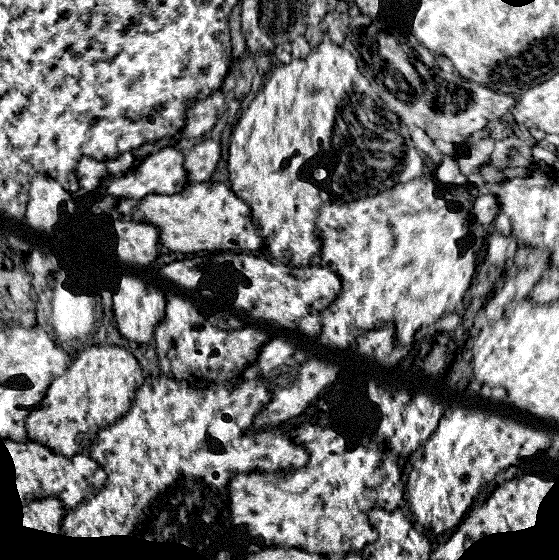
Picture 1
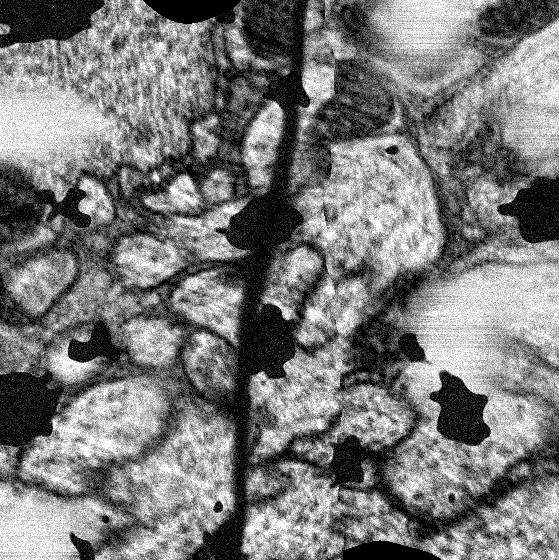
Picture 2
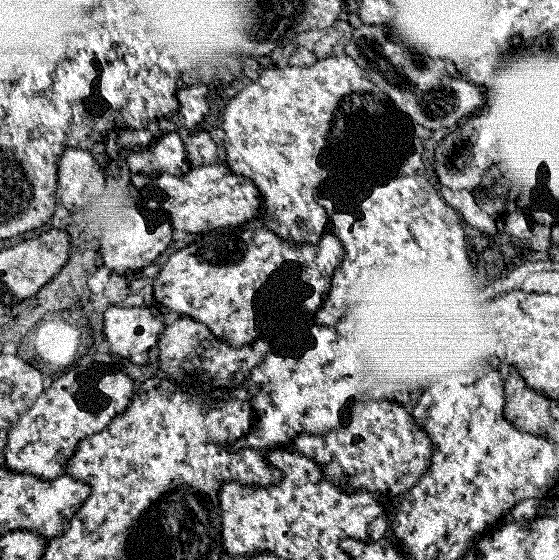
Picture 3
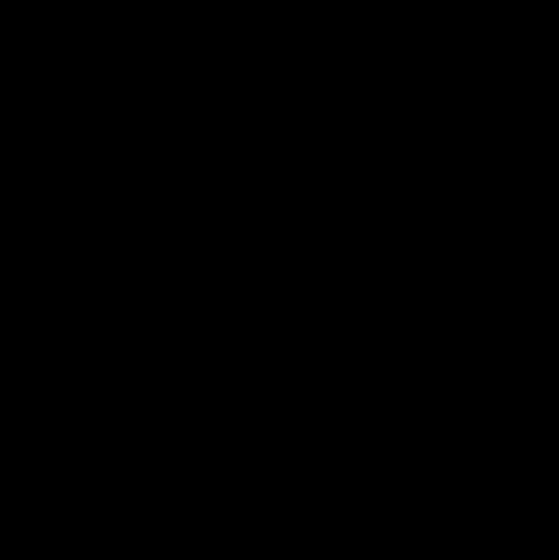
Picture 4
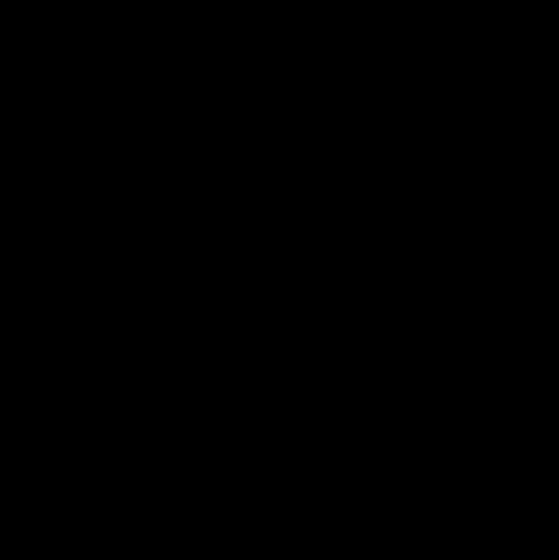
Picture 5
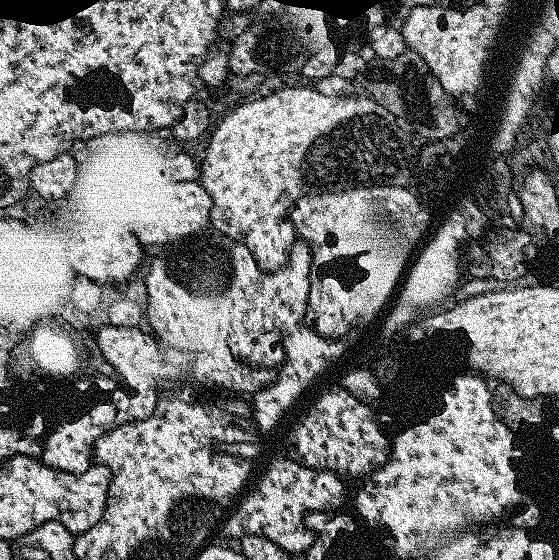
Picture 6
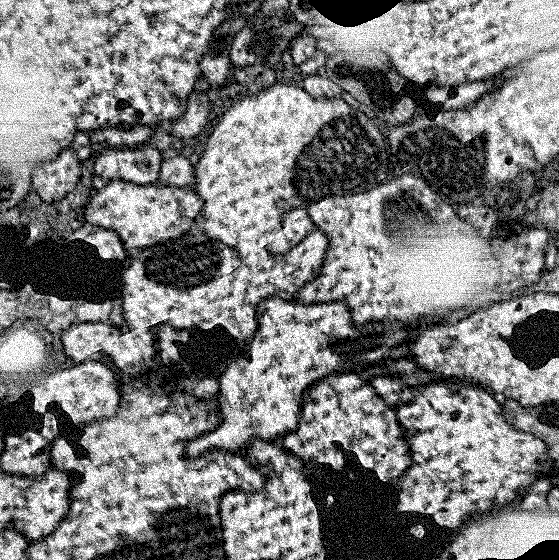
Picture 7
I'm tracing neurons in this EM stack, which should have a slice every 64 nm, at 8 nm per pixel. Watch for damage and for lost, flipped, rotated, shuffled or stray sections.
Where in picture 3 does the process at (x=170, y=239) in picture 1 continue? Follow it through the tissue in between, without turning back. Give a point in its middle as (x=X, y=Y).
(x=211, y=197)

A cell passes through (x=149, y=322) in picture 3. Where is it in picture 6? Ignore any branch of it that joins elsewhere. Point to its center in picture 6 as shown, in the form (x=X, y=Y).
(x=137, y=357)

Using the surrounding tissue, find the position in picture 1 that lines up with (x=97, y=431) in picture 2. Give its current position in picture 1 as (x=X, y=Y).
(x=88, y=396)

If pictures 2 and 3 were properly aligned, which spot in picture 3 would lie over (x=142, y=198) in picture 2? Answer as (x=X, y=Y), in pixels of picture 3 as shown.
(x=131, y=163)

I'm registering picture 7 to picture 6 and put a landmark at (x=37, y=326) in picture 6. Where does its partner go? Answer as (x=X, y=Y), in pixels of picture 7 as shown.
(x=12, y=325)

